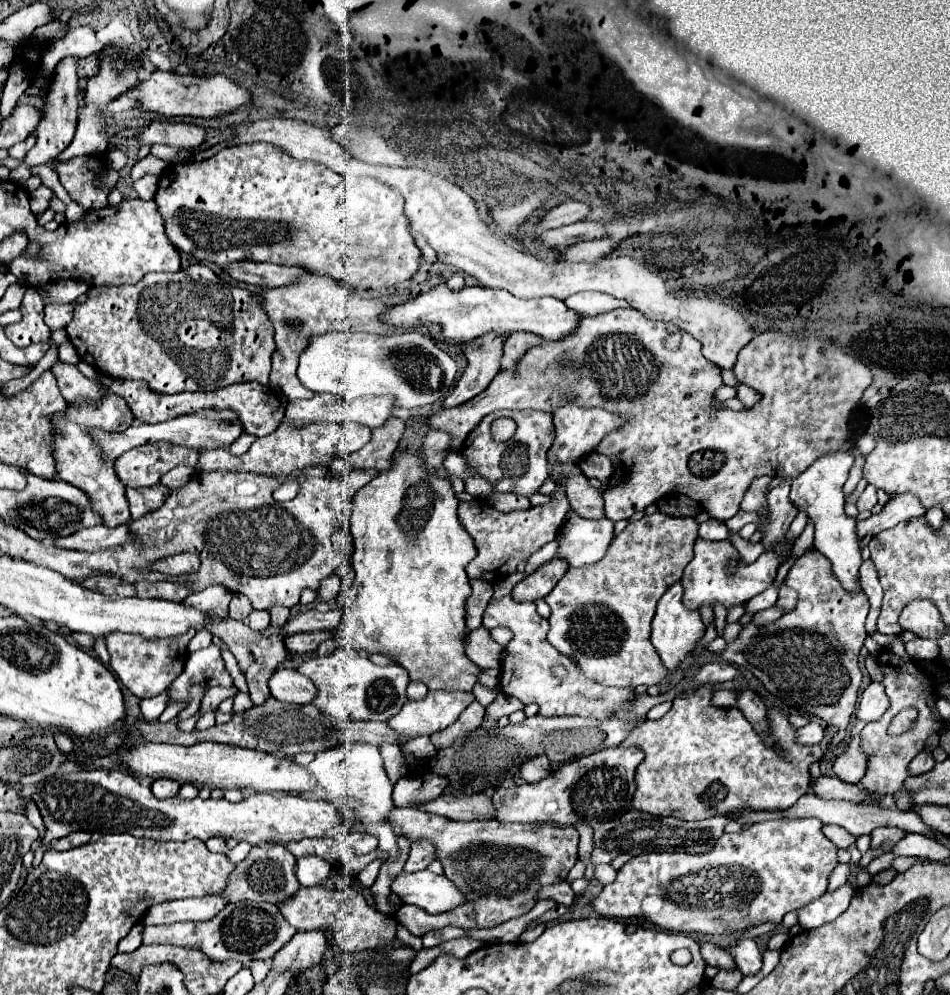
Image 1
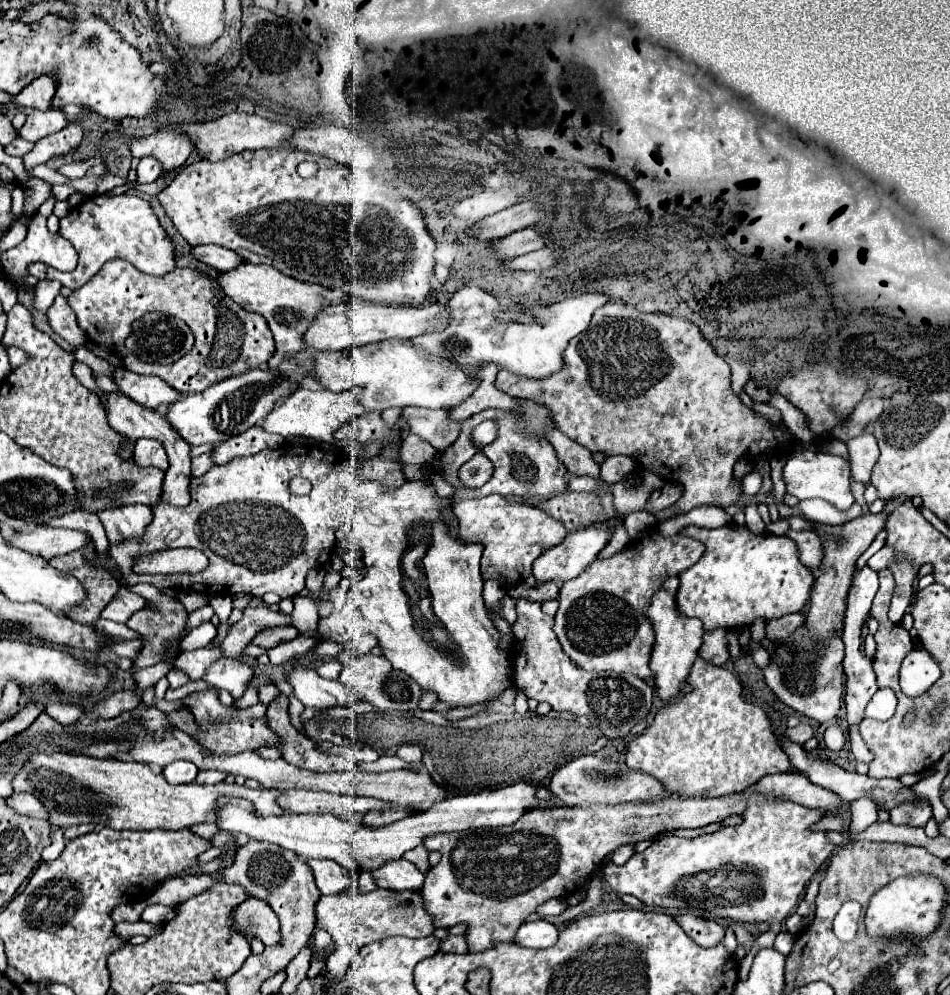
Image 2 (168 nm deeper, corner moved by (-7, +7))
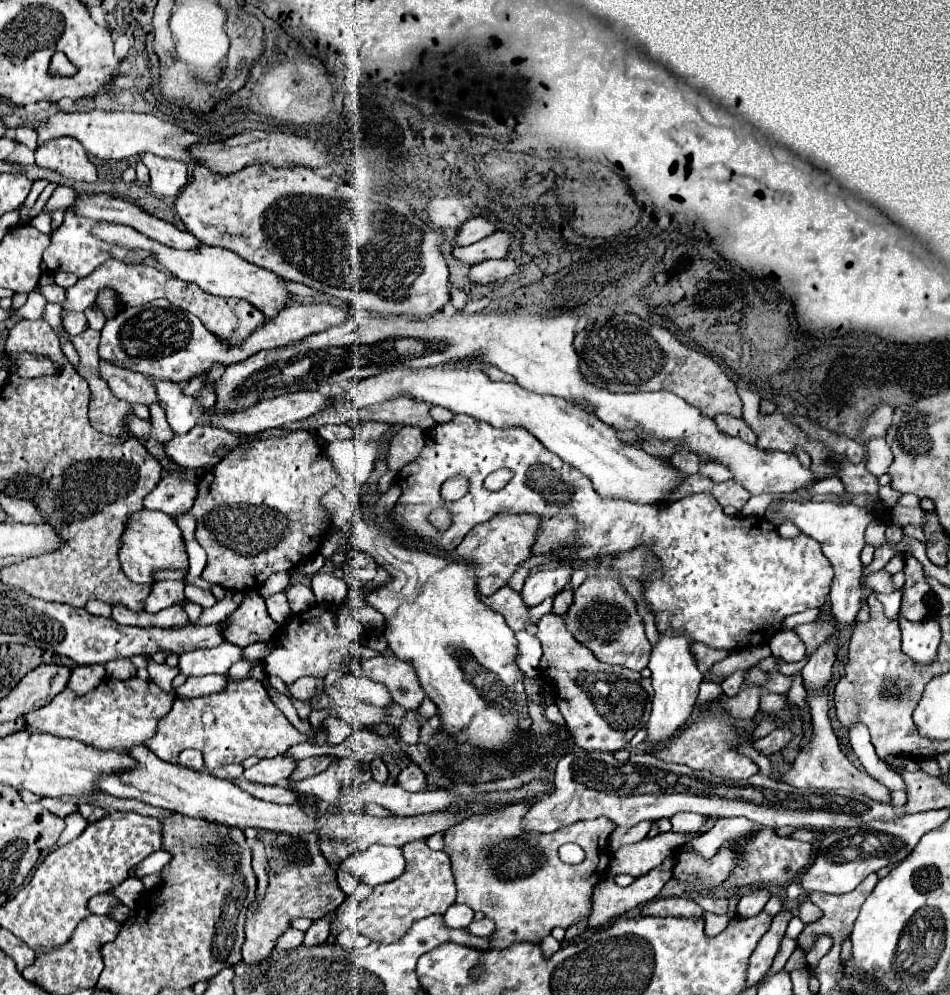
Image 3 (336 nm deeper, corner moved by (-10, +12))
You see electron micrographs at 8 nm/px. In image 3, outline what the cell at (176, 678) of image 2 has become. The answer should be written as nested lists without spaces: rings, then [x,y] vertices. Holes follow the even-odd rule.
[[[222,643],[214,649],[198,649],[180,655],[180,673],[186,677],[208,675],[208,673],[228,673],[228,669],[242,659],[242,649],[230,643]]]

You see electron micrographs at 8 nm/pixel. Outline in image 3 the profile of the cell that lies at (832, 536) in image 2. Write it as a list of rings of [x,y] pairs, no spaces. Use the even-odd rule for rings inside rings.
[[[832,637],[810,655],[808,663],[802,669],[802,681],[806,691],[810,689],[810,693],[822,693],[826,689],[832,679],[832,663],[836,659],[836,649],[838,643],[836,637]]]

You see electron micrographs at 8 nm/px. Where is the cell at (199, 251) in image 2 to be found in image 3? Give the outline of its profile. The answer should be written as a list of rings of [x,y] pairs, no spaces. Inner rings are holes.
[[[82,193],[76,197],[74,201],[74,211],[82,217],[90,217],[94,221],[110,221],[110,223],[122,223],[122,225],[130,225],[134,229],[138,229],[140,233],[146,233],[148,237],[154,237],[156,241],[162,241],[164,245],[170,245],[174,249],[194,249],[196,245],[200,245],[200,241],[188,233],[188,231],[180,231],[176,229],[172,223],[168,221],[158,221],[158,217],[150,215],[148,211],[144,211],[142,207],[134,205],[132,201],[124,201],[120,197],[114,197],[110,193]]]

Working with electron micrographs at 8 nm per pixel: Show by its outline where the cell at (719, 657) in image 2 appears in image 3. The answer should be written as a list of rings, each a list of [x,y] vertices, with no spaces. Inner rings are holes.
[[[694,643],[694,645],[690,647],[690,653],[696,657],[696,665],[698,665],[698,669],[700,669],[702,673],[706,673],[706,671],[716,663],[716,661],[724,659],[726,655],[730,655],[730,651],[708,649],[706,645],[698,645],[698,643]]]

